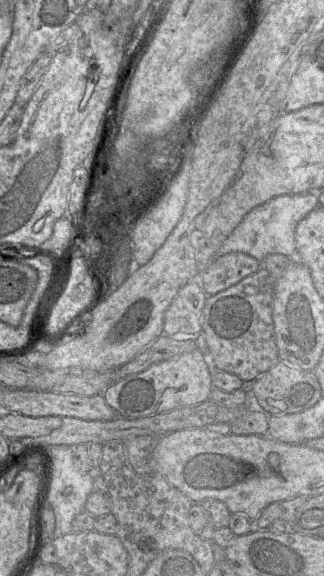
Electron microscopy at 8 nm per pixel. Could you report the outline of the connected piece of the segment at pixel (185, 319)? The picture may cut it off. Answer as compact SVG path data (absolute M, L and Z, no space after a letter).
M198 279L186 283L165 312L163 334L177 340L197 338L202 332L206 298Z

